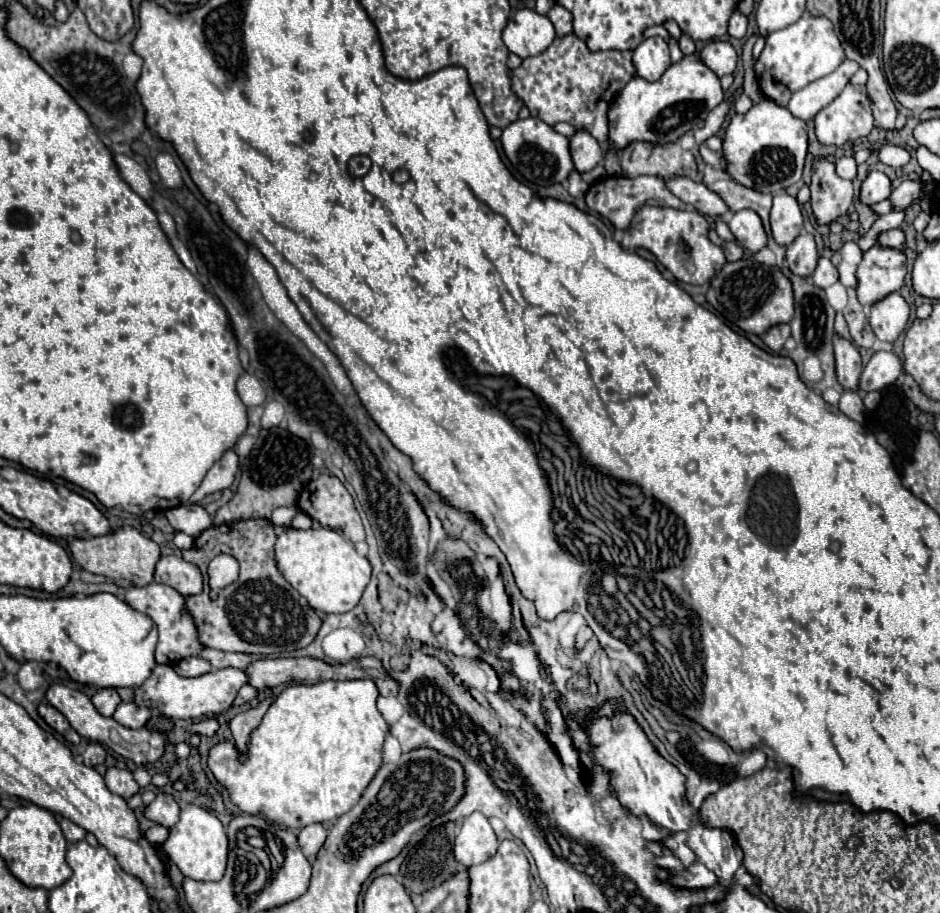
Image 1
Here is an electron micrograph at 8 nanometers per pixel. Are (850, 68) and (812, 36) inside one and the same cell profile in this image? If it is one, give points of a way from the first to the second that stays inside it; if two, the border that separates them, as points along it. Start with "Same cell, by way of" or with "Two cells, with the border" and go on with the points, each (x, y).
Two cells, with the border (787, 107), (789, 100), (795, 92), (802, 90), (811, 82), (827, 76), (827, 74), (836, 70), (846, 59)

